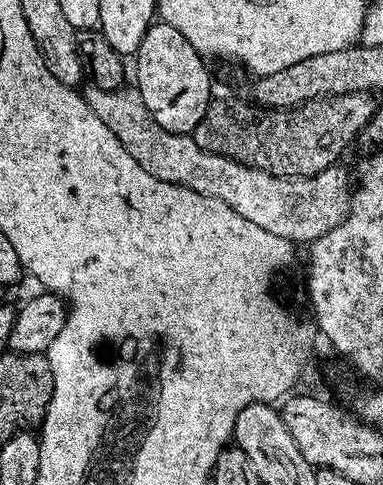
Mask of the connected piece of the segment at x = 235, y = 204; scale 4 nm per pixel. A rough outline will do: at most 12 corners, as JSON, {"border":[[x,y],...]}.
{"border":[[135,86],[82,94],[158,181],[311,244],[348,215],[340,165],[271,175],[162,129]]}

